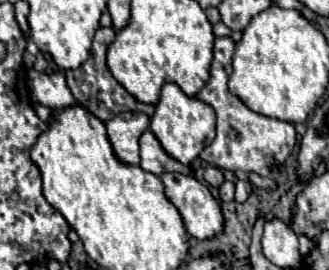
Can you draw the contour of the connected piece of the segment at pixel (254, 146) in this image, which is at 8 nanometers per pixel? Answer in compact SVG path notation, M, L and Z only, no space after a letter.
M219 37L215 39L215 49L213 49L213 61L211 61L211 77L205 83L205 87L197 93L201 101L207 101L211 107L215 107L217 113L217 137L215 143L205 147L201 151L201 159L207 161L213 167L219 169L229 169L229 171L253 171L261 177L269 177L271 169L275 165L281 165L287 155L295 147L295 127L291 123L271 119L265 115L259 115L251 111L239 97L231 95L227 89L227 81L231 77L231 55L233 55L233 39L231 37Z

